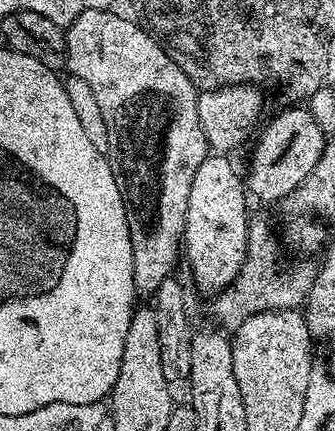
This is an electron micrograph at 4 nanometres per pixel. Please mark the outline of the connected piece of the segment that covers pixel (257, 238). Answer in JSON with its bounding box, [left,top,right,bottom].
[211,216,318,330]

